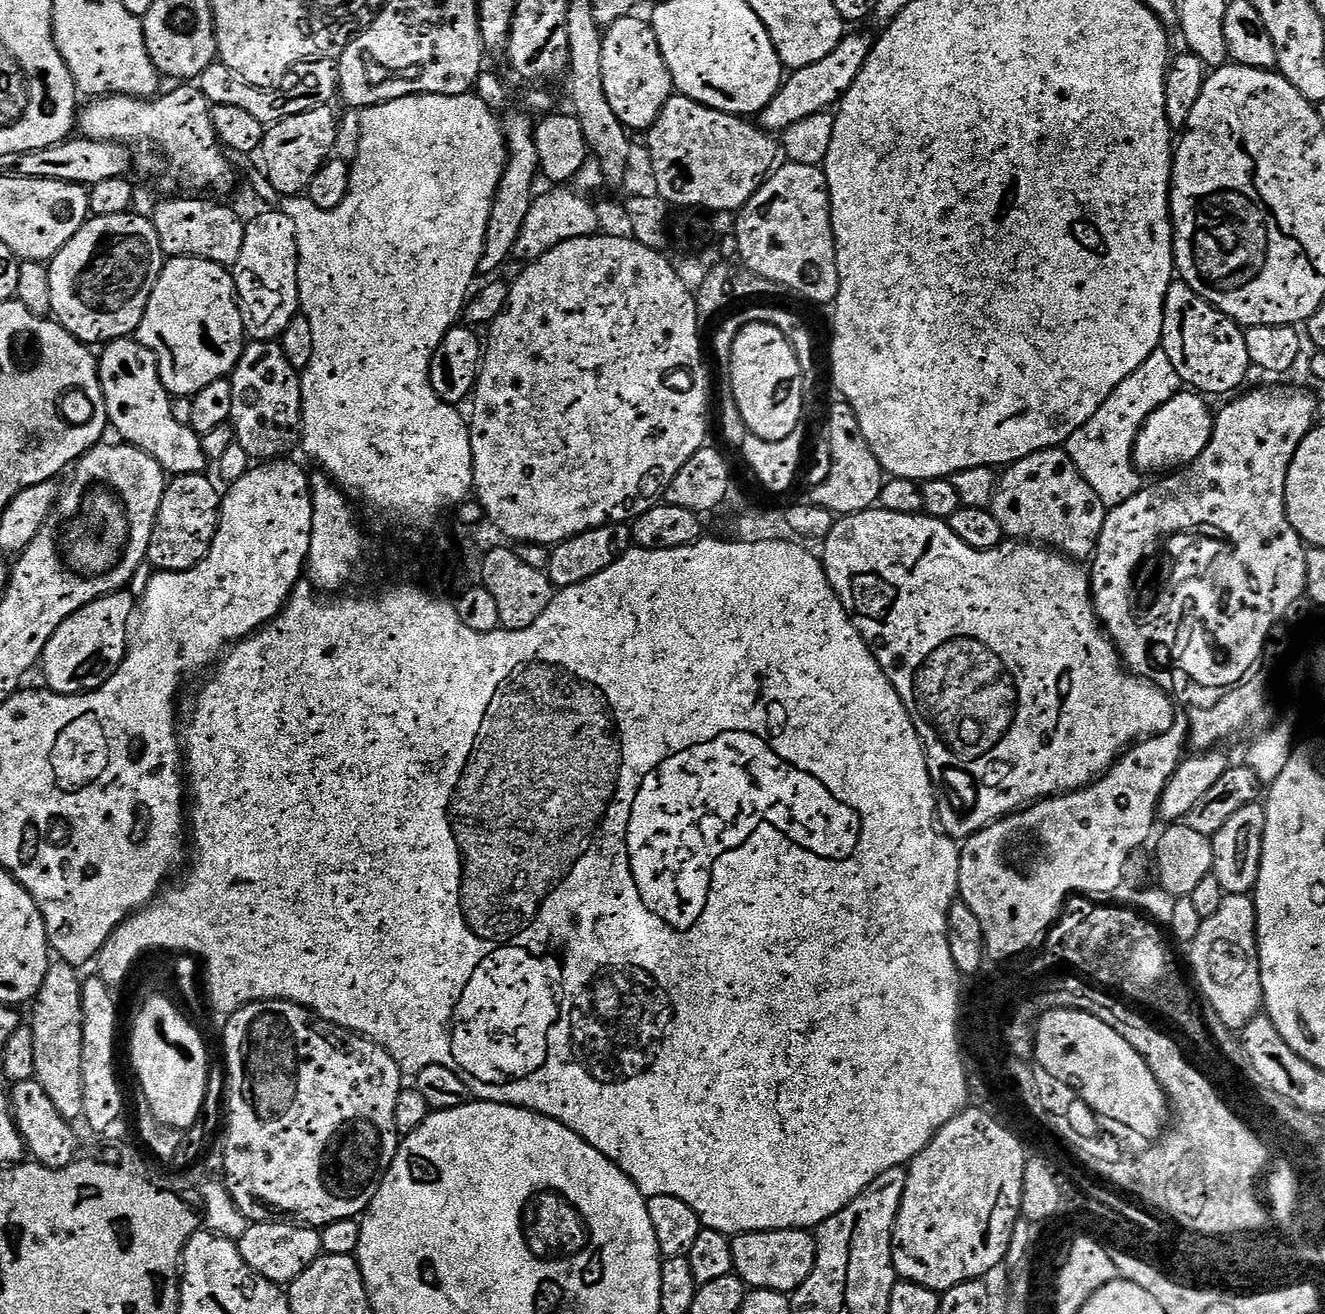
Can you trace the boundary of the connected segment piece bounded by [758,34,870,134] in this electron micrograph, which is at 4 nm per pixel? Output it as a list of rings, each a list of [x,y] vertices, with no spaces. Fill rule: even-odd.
[[[848,34],[832,54],[826,55],[820,62],[793,71],[780,85],[776,97],[758,114],[760,127],[766,132],[782,134],[798,122],[821,115],[829,111],[830,106],[839,105],[850,90],[850,86],[854,86],[858,74],[864,69],[869,51],[870,40],[864,36]]]

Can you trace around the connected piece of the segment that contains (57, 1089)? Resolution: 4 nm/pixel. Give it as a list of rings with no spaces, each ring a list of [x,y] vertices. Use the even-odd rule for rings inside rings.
[[[52,962],[48,965],[46,982],[38,1002],[31,1005],[30,1027],[34,1034],[35,1080],[50,1094],[50,1102],[58,1114],[70,1122],[76,1122],[84,1115],[84,1075],[82,1062],[84,1054],[84,1014],[82,1012],[82,976],[73,965]]]

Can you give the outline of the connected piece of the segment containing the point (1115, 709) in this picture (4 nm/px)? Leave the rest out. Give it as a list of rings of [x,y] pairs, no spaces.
[[[879,506],[839,517],[828,537],[822,541],[822,548],[824,573],[832,583],[832,589],[843,602],[864,641],[875,649],[876,661],[902,698],[906,710],[912,716],[916,733],[924,742],[932,783],[940,795],[938,824],[945,836],[957,842],[967,840],[1003,816],[1019,813],[1016,811],[1023,804],[1031,805],[1050,796],[1087,788],[1093,780],[1103,776],[1133,744],[1147,740],[1149,736],[1166,734],[1166,730],[1170,730],[1178,718],[1178,712],[1172,705],[1173,697],[1169,693],[1156,682],[1143,680],[1143,675],[1133,674],[1126,667],[1117,645],[1112,643],[1112,637],[1106,634],[1096,616],[1089,573],[1084,573],[1077,561],[1059,551],[1031,542],[1005,542],[997,548],[978,550],[974,546],[966,546],[966,542],[962,542],[962,538],[958,538],[958,534],[954,534],[954,530],[950,530],[943,520],[936,520],[927,514],[894,514]]]

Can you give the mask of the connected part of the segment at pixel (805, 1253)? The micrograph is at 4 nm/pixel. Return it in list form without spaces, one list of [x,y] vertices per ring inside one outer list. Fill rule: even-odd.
[[[787,1228],[773,1232],[743,1232],[741,1236],[731,1237],[734,1250],[734,1272],[744,1281],[749,1289],[765,1288],[791,1294],[810,1278],[816,1265],[816,1237],[811,1231],[803,1228]]]

